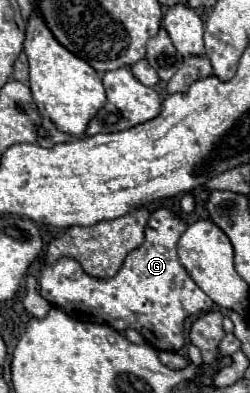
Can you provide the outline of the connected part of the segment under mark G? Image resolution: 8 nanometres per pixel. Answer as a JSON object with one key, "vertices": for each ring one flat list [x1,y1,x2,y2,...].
{"vertices":[[158,207,148,219,144,243,128,253,112,279,88,277,80,265,70,265,70,259,64,257,50,267,42,267,40,295,76,321,102,323,120,333,132,327,154,349,180,351,184,345,184,319,200,311,210,311,214,305,178,259,176,245,186,227,182,217]]}

